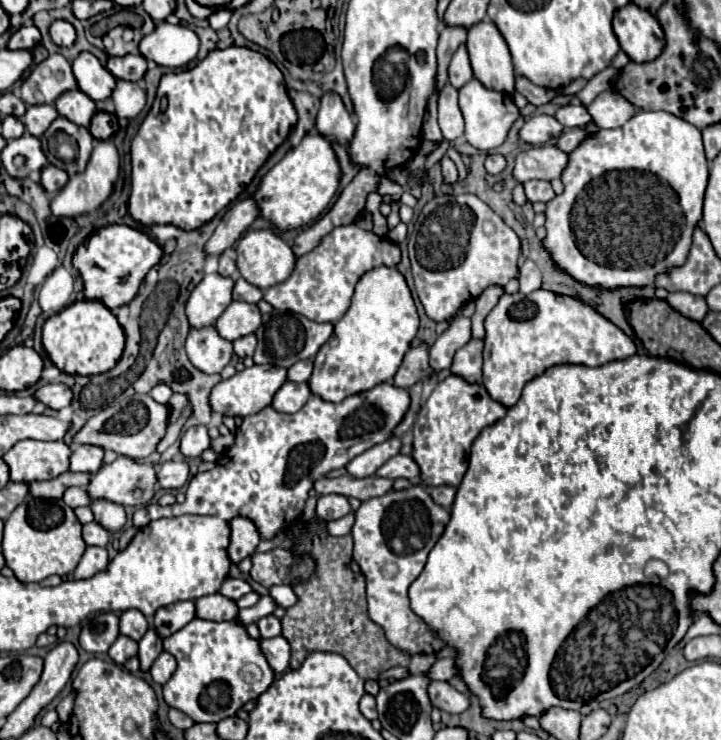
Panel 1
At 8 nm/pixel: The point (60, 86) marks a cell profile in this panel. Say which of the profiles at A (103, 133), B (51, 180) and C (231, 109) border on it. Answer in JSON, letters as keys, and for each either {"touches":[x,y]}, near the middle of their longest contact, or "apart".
{"A":"apart","B":"apart","C":"apart"}

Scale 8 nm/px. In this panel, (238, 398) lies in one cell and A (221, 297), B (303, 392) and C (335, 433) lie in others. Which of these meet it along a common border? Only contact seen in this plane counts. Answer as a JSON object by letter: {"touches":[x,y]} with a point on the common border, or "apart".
{"A":"apart","B":{"touches":[277,391]},"C":{"touches":[256,412]}}

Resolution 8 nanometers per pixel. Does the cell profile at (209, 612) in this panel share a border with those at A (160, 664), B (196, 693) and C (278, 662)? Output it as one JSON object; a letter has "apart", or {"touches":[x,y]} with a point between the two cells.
{"A":"apart","B":{"touches":[214,620]},"C":"apart"}

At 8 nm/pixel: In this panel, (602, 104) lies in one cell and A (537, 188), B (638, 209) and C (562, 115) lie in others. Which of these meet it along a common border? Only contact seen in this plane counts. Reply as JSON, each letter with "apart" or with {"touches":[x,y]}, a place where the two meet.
{"A":"apart","B":{"touches":[621,125]},"C":{"touches":[589,113]}}

